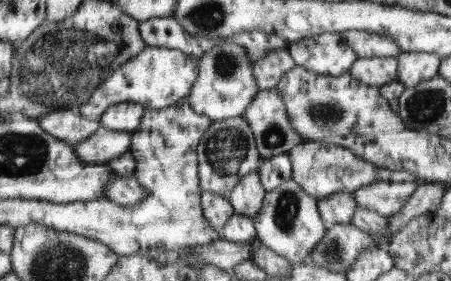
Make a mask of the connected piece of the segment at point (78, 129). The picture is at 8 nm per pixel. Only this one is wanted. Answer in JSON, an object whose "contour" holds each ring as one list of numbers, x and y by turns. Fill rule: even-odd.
{"contour":[[68,108,40,114,36,121,44,132,72,147,90,138,102,126,100,122,88,120,85,116,74,113]]}

